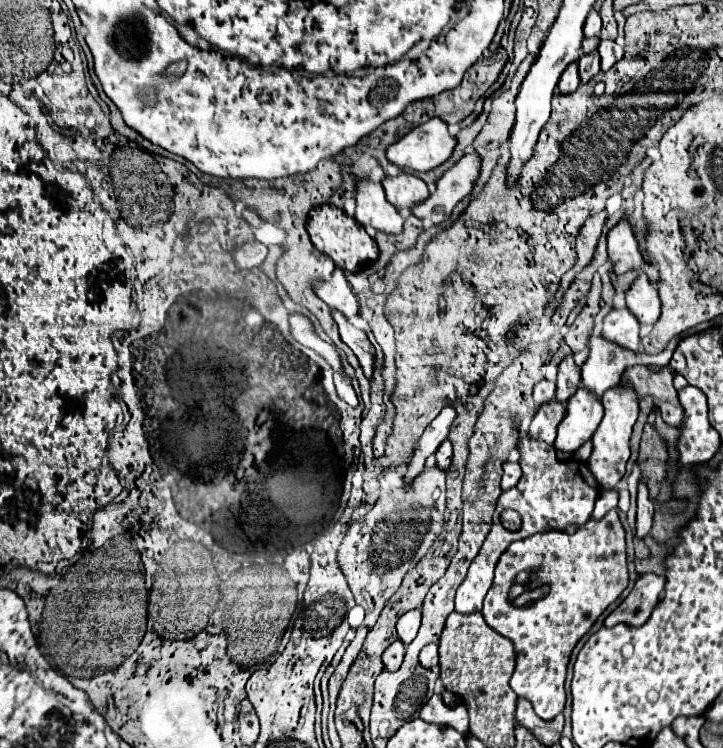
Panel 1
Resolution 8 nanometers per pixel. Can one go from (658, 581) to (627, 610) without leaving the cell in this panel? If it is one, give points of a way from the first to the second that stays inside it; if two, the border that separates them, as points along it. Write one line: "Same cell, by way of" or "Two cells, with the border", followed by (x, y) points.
Same cell, by way of (644, 589), (637, 591)

